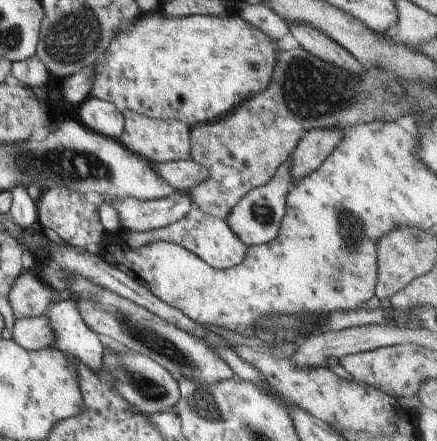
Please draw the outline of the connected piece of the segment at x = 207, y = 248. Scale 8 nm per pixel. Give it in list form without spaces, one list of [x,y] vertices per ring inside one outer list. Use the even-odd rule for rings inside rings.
[[[195,206],[175,225],[148,231],[122,231],[119,233],[119,238],[133,250],[139,250],[139,246],[145,246],[156,241],[175,242],[182,248],[195,252],[203,262],[207,262],[213,268],[235,267],[244,260],[247,251],[247,246],[230,230],[225,219],[206,214]]]

